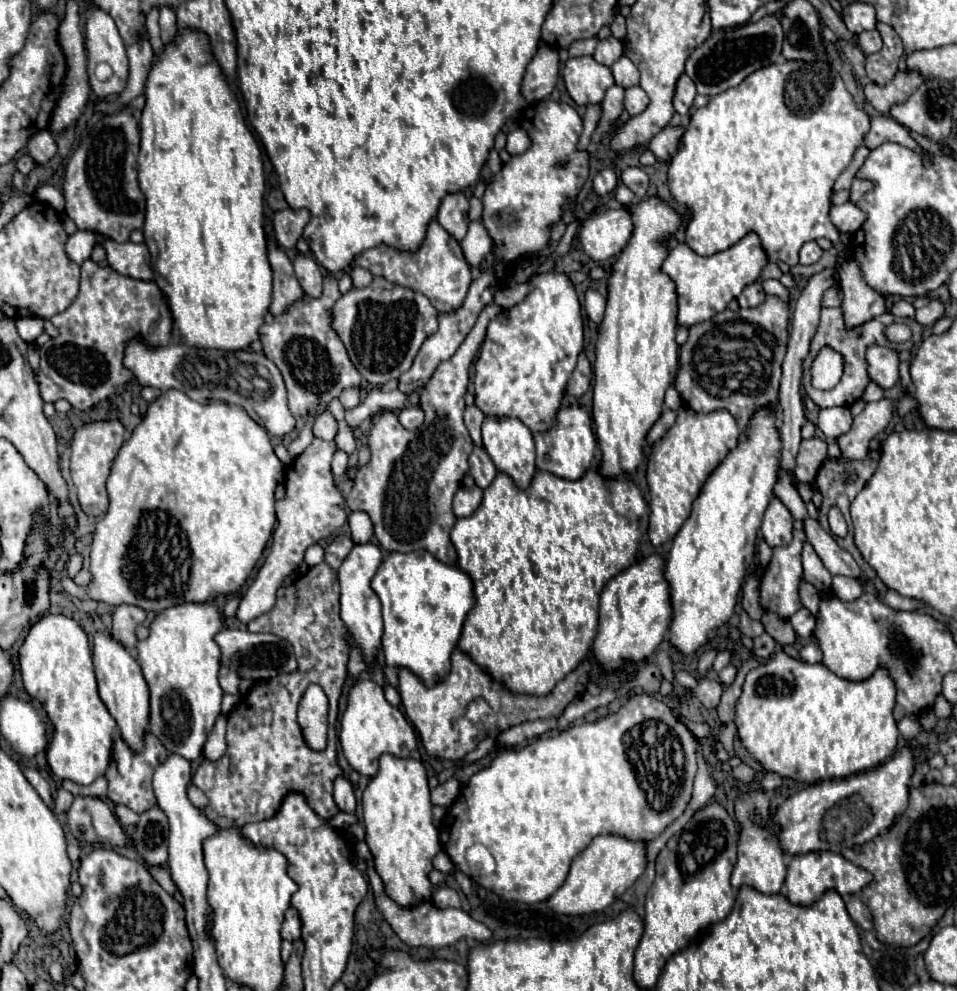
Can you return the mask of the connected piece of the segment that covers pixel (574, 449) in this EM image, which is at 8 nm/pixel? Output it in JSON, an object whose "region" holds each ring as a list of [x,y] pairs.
{"region":[[[578,404],[578,406],[560,408],[554,424],[546,432],[534,432],[534,444],[536,444],[538,470],[546,470],[568,480],[582,478],[584,472],[594,462],[594,452],[596,452],[596,436],[592,432],[592,420],[586,406]]]}

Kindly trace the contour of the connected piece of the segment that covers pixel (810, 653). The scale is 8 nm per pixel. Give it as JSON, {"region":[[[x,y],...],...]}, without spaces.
{"region":[[[810,640],[798,654],[800,654],[800,660],[804,660],[808,664],[816,664],[816,662],[822,660],[822,654],[820,654],[820,648],[818,648],[816,640]]]}

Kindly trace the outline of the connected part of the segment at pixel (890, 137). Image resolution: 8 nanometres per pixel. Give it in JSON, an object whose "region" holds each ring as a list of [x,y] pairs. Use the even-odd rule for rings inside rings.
{"region":[[[890,116],[872,118],[872,132],[868,132],[868,136],[866,136],[866,146],[872,150],[884,142],[898,142],[898,144],[914,148],[914,150],[920,148],[916,144],[916,140],[908,134],[908,130],[902,124],[898,124],[896,120],[892,120]]]}

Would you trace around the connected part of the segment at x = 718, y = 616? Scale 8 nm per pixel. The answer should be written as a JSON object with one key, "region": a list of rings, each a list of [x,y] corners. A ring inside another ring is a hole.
{"region":[[[768,404],[752,414],[738,446],[708,476],[688,520],[674,536],[666,560],[666,580],[672,590],[674,610],[670,642],[684,654],[692,654],[706,644],[708,632],[722,626],[734,612],[746,568],[754,560],[756,534],[780,472],[778,410],[778,404]]]}

